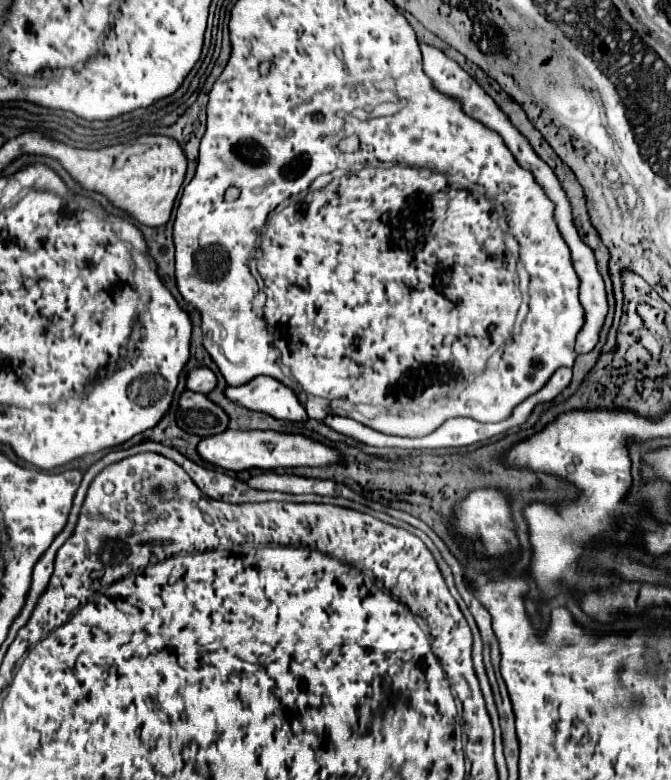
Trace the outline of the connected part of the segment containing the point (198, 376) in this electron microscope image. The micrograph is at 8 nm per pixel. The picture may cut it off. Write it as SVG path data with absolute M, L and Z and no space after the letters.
M204 366L190 370L186 376L186 390L208 394L214 386L216 386L216 376L212 374L212 370L208 370Z

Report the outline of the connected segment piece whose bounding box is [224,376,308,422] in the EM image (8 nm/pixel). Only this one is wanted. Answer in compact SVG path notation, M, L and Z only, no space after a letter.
M258 376L252 382L238 388L226 388L224 394L230 402L236 402L254 412L264 412L276 420L308 420L306 410L300 406L296 394L268 376Z

